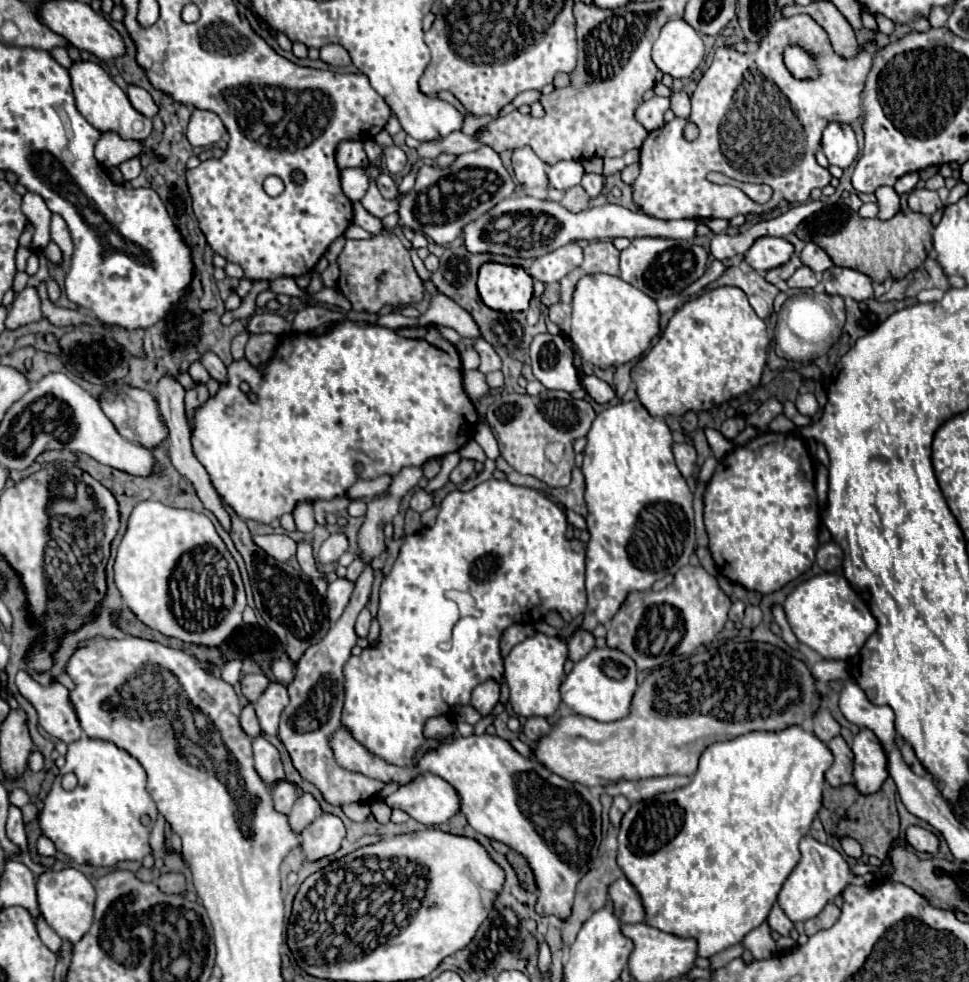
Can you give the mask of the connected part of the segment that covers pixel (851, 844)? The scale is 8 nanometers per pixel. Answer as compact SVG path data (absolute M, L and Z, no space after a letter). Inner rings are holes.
M841 838L841 846L843 846L845 854L851 856L851 858L855 858L855 860L859 860L863 856L863 850L861 850L859 842L853 840L853 838Z

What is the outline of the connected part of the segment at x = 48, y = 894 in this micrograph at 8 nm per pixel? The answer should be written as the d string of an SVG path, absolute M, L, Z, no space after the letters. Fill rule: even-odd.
M65 868L65 870L47 870L39 876L37 880L37 898L39 898L39 908L47 924L63 938L69 942L79 942L91 928L93 922L93 904L95 904L95 888L93 884L75 868Z

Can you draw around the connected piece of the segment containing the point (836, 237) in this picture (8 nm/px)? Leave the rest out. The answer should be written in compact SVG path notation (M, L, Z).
M831 204L813 214L799 230L797 236L803 242L815 242L821 246L837 266L865 272L873 282L885 282L889 276L903 278L915 270L927 258L931 250L931 220L925 214L901 210L891 220L861 218L847 206Z

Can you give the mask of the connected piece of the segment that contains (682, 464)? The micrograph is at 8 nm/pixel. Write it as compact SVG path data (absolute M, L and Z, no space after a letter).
M675 442L673 444L673 456L675 456L675 462L677 462L679 472L685 478L693 476L693 472L695 472L695 458L697 458L695 448L689 442L681 442L681 444Z

